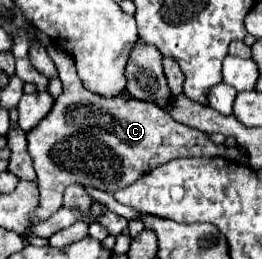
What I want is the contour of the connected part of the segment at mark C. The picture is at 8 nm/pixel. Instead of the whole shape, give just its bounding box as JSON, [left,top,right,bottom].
[26,43,242,223]

